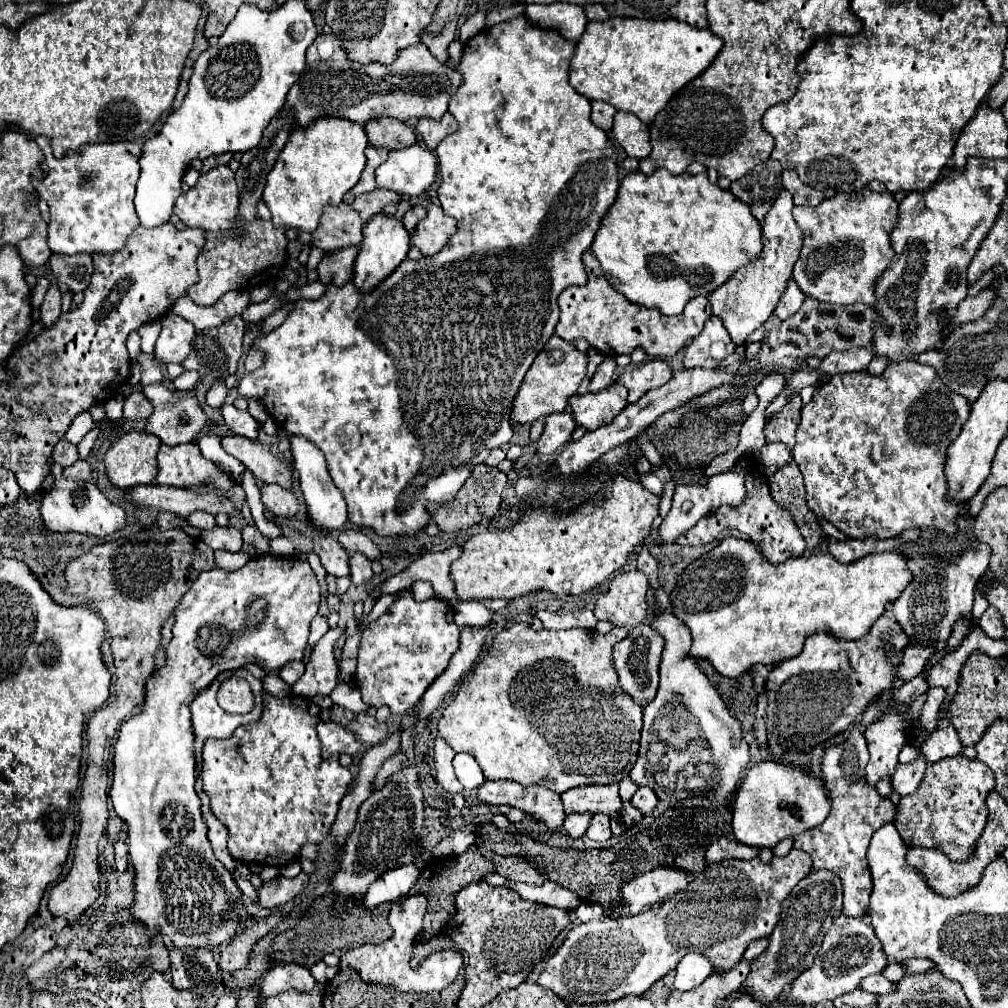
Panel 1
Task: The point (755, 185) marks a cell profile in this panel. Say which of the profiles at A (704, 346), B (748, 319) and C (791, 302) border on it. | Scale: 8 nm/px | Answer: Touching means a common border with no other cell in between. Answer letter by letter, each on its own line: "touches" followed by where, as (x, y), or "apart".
A: apart
B: touches (771, 206)
C: apart

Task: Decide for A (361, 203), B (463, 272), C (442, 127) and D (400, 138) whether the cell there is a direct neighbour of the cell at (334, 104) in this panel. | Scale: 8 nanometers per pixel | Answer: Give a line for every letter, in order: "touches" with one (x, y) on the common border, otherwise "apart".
A: apart
B: touches (457, 90)
C: touches (433, 119)
D: touches (386, 116)

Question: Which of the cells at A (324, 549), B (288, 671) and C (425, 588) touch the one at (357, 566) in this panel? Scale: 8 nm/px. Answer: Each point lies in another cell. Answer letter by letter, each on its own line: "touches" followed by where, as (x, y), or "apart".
A: touches (348, 565)
B: apart
C: apart

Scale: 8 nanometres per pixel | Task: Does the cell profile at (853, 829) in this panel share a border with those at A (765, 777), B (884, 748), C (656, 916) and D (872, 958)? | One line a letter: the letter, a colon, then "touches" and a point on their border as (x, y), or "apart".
A: touches (827, 814)
B: touches (868, 759)
C: touches (806, 853)
D: touches (854, 917)

